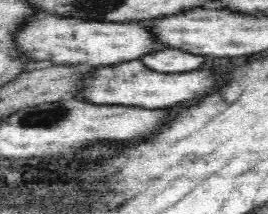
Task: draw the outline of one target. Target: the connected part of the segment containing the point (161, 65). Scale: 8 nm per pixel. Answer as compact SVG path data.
M167 48L163 52L155 52L155 54L147 54L143 58L145 66L149 66L151 70L157 72L189 72L195 68L201 68L205 58L199 54L189 54L177 48Z

